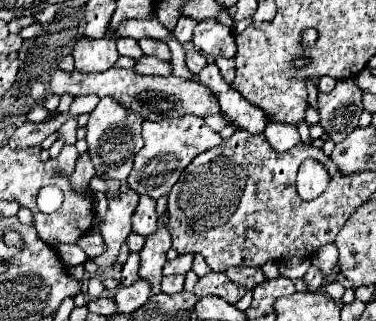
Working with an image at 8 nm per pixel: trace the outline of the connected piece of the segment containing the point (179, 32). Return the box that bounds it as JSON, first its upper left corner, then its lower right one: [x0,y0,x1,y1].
[174,16,198,44]

